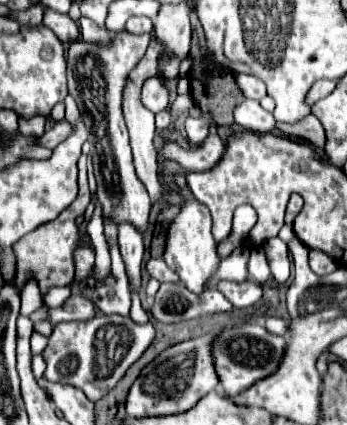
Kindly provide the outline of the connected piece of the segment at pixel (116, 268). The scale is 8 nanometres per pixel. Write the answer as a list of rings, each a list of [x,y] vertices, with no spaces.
[[[111,218],[104,220],[104,235],[109,245],[111,256],[111,276],[115,283],[101,283],[96,286],[92,293],[92,303],[98,307],[98,311],[110,315],[110,313],[118,313],[118,315],[128,315],[130,313],[130,289],[129,282],[125,272],[125,265],[122,260],[118,239],[117,226],[111,222]]]

